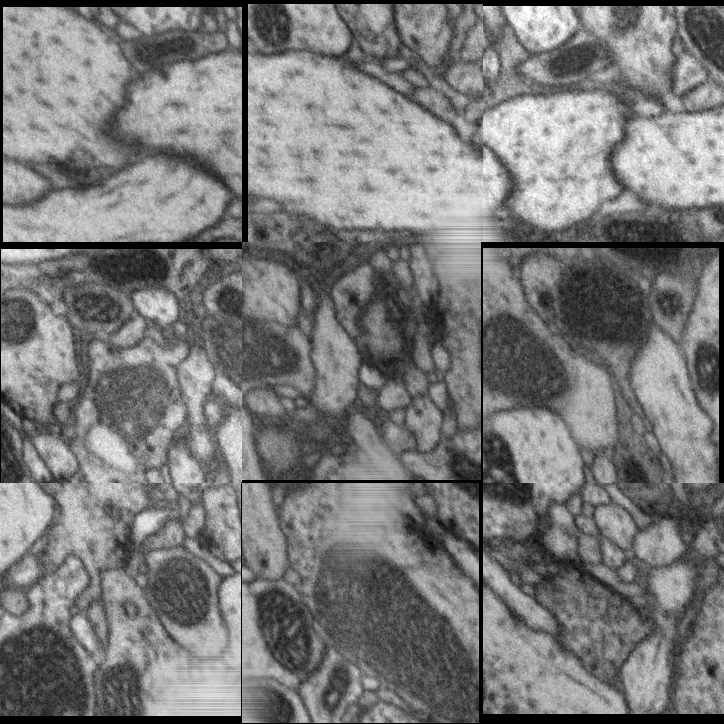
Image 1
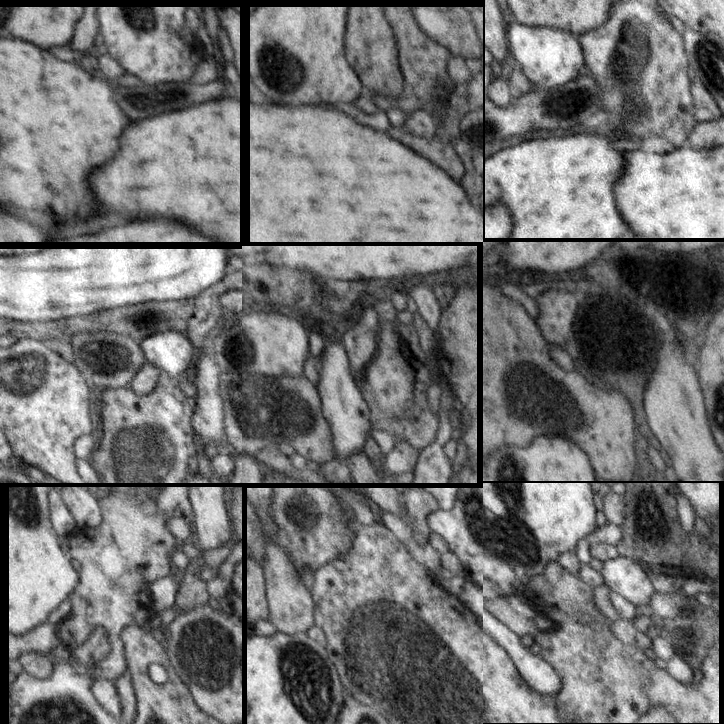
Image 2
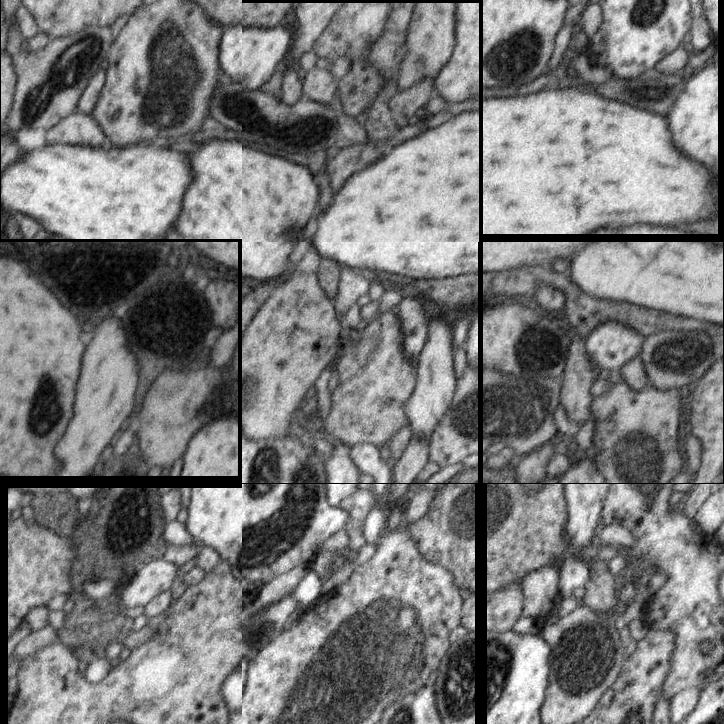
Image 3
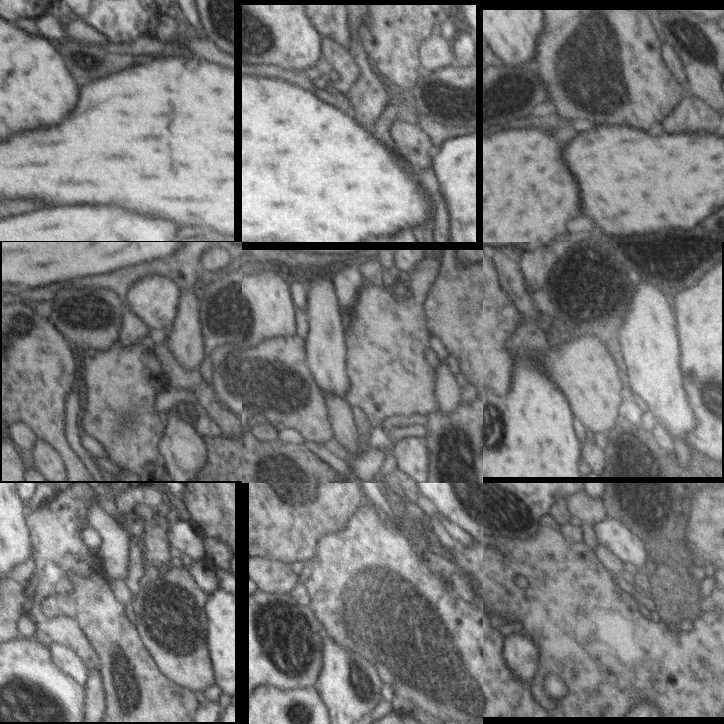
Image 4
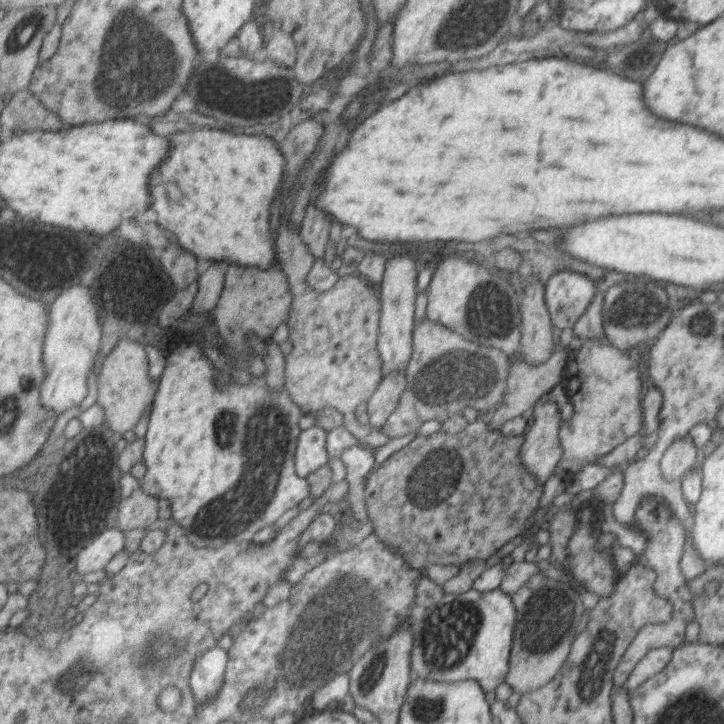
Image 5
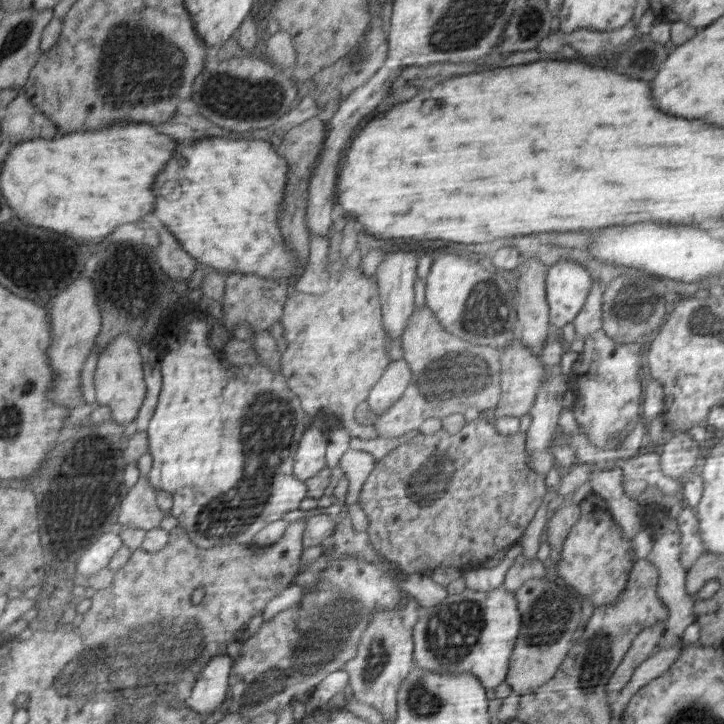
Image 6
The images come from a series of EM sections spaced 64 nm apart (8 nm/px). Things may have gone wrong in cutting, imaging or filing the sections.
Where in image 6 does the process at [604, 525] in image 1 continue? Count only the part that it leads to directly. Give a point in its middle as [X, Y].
[98, 557]

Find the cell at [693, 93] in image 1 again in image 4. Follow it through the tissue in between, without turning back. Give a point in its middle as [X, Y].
[694, 115]

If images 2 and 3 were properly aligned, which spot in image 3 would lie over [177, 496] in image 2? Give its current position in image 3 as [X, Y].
[617, 502]

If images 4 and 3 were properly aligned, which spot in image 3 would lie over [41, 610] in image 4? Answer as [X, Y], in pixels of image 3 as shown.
[716, 650]

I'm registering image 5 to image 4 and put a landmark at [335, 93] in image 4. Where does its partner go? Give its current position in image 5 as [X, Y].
[381, 88]

